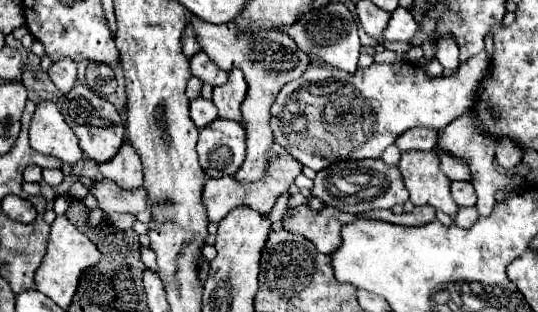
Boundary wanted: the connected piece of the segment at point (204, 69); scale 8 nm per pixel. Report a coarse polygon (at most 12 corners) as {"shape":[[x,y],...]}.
{"shape":[[203,51],[191,57],[193,77],[211,87],[227,83],[219,69]]}

